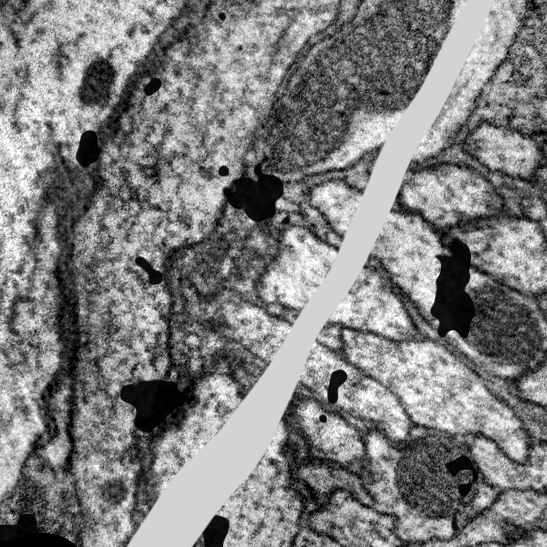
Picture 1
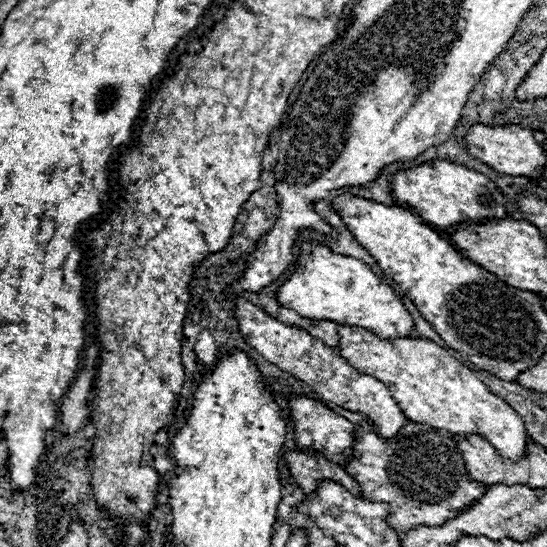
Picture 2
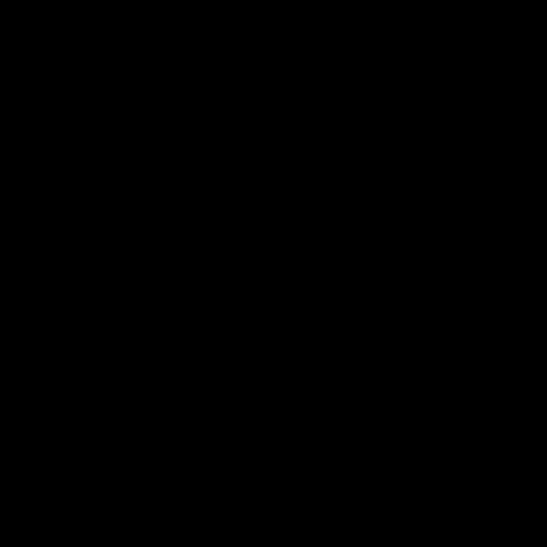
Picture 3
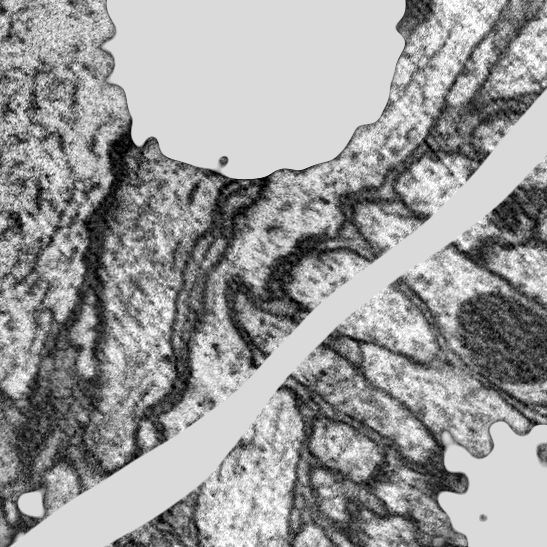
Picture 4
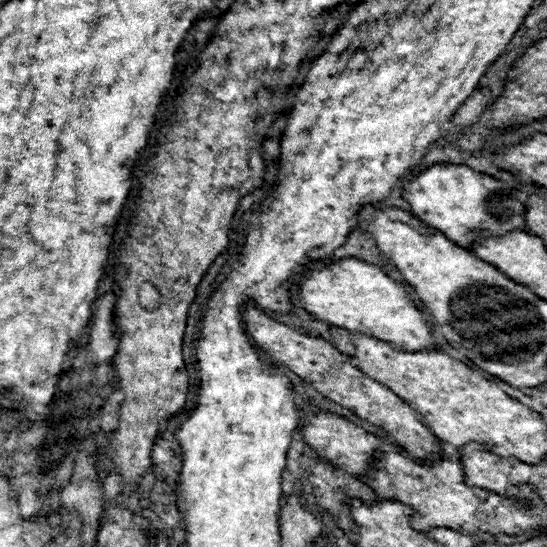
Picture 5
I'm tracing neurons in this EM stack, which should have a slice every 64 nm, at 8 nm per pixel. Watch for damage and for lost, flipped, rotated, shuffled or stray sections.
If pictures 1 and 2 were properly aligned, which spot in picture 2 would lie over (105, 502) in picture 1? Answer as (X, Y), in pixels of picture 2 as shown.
(124, 514)

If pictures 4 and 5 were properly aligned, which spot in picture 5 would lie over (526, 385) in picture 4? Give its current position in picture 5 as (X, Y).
(510, 367)

